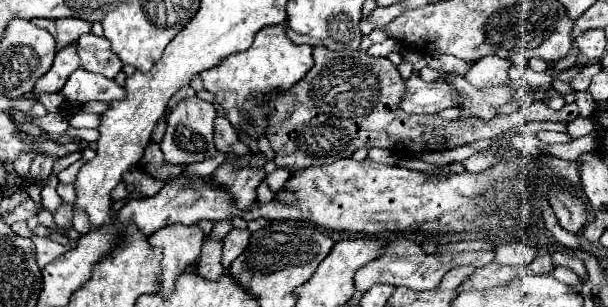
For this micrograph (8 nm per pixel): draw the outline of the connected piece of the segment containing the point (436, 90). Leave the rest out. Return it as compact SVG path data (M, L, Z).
M418 72L406 80L406 94L400 108L410 114L438 114L446 108L462 106L462 94L446 82L424 82Z

